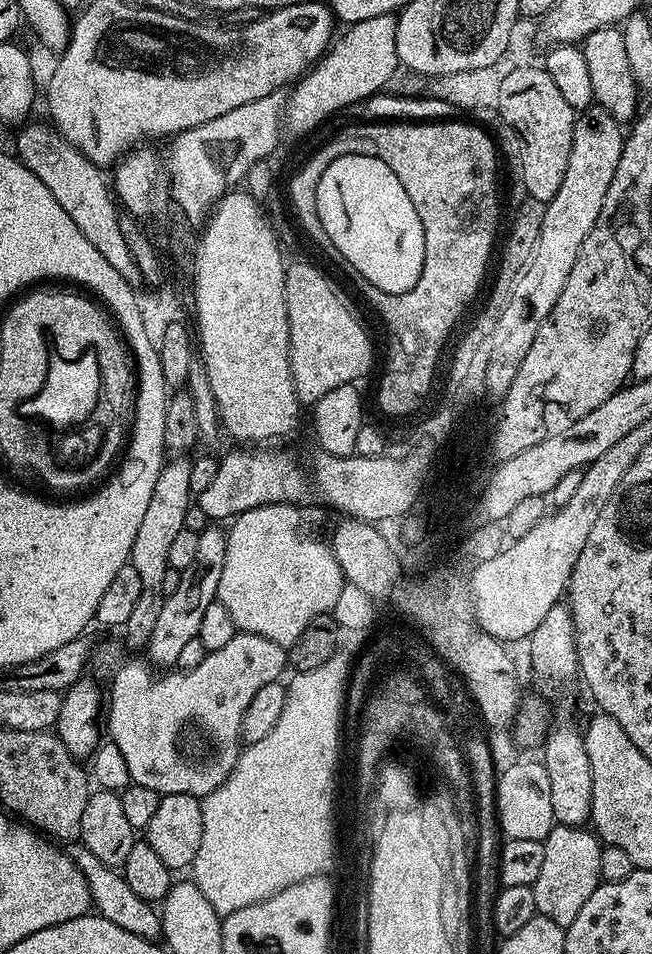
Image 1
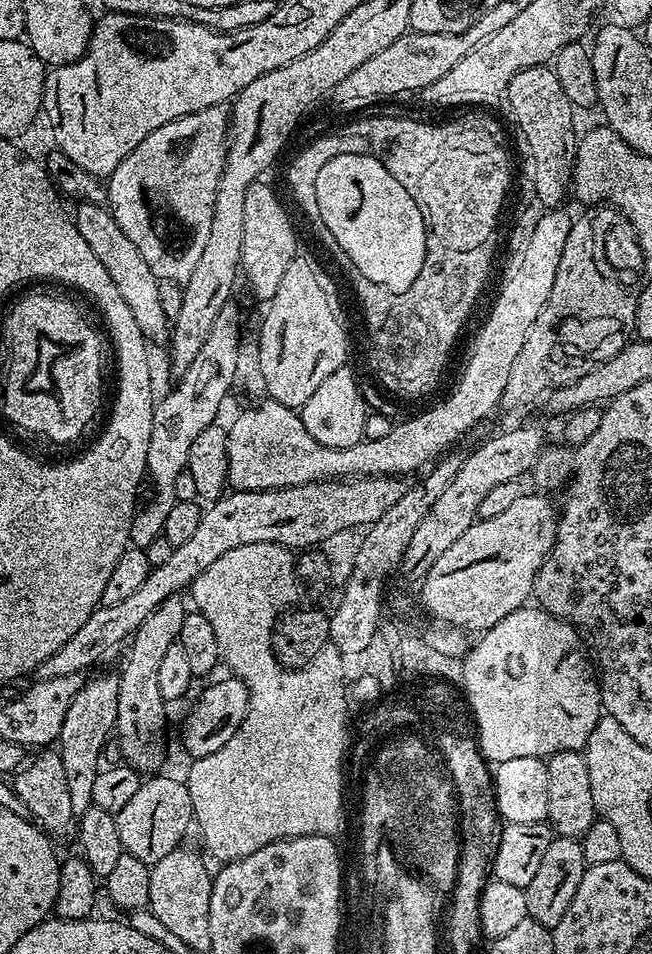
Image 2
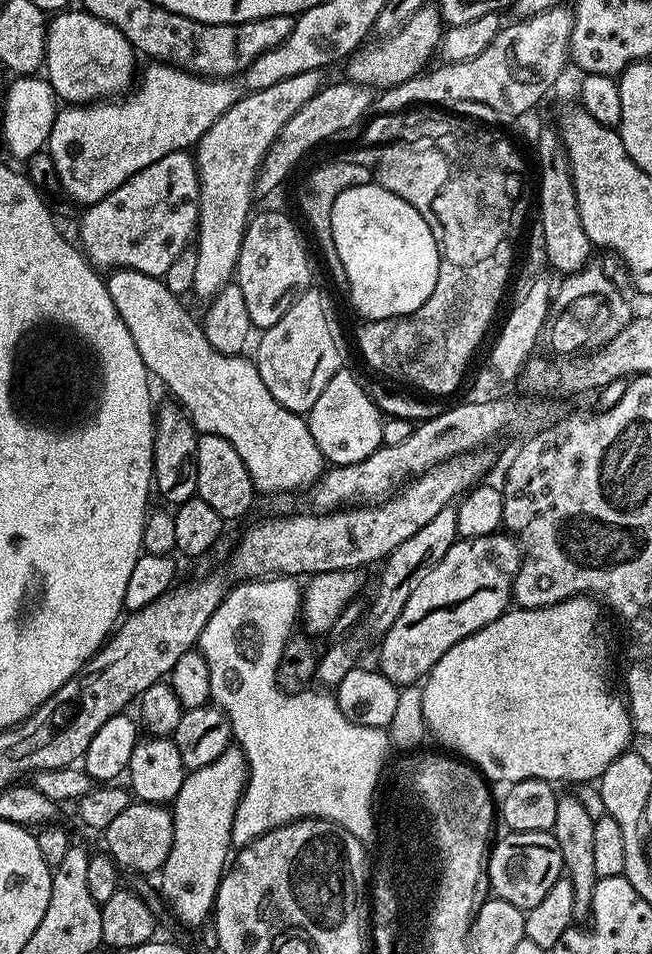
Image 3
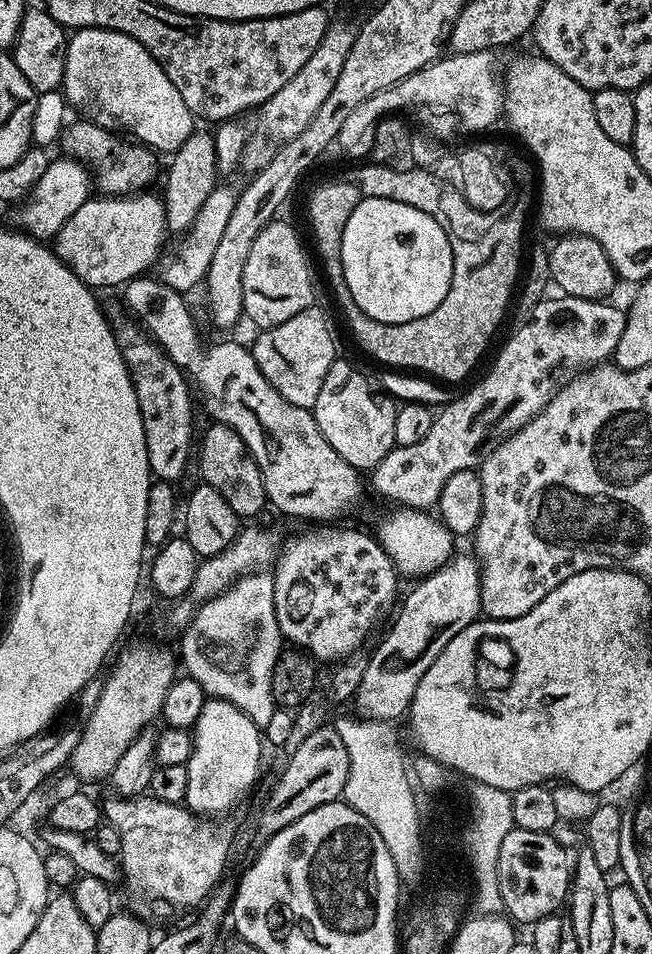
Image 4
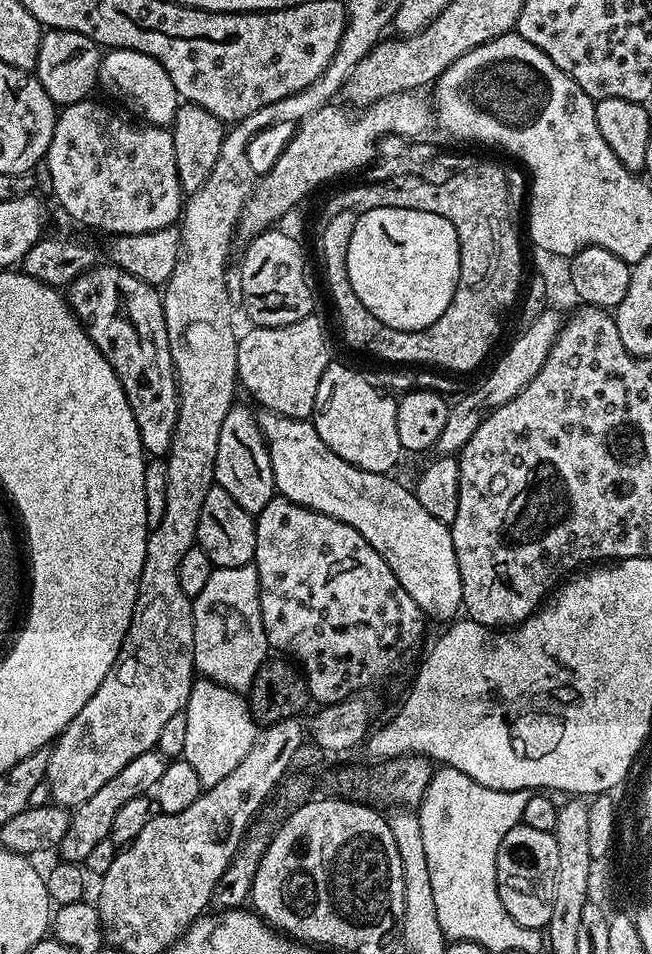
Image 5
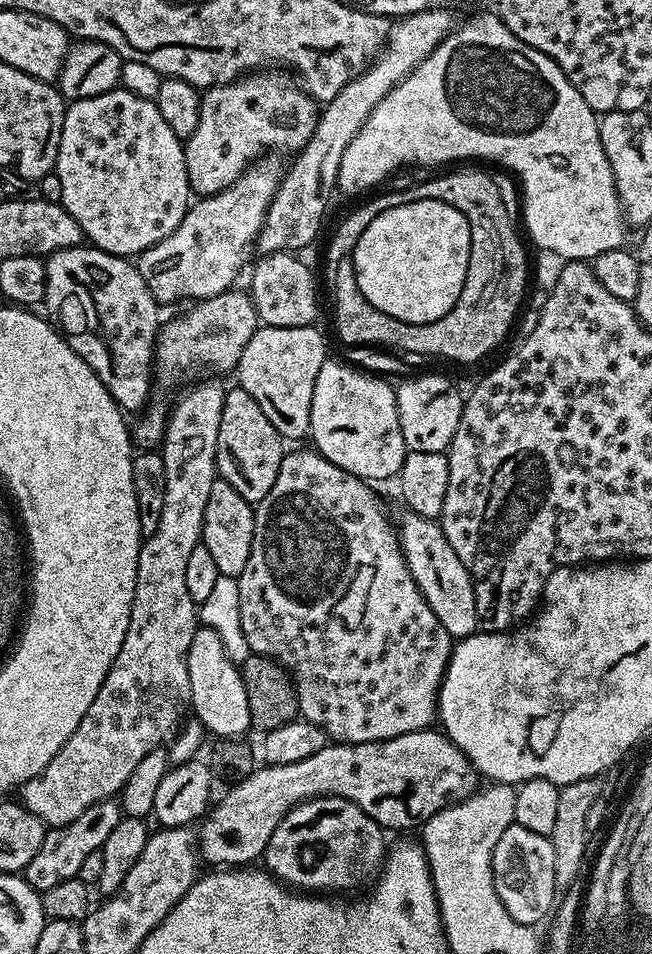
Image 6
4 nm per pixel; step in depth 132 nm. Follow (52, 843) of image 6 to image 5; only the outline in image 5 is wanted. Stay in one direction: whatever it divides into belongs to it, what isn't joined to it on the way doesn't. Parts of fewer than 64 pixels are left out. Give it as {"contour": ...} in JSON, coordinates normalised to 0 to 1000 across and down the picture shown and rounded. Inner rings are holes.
{"contour":[[[244,786],[212,790],[212,795],[206,795],[206,799],[195,803],[187,803],[187,807],[181,807],[181,811],[169,816],[169,820],[163,820],[156,828],[150,828],[150,832],[143,832],[140,836],[132,836],[132,841],[117,844],[109,852],[110,861],[101,870],[101,876],[95,878],[89,890],[90,900],[106,906],[127,907],[132,895],[144,891],[144,886],[170,877],[172,863],[181,849],[187,849],[187,845],[193,845],[199,836],[227,834],[238,827],[242,816],[248,816],[258,800]]]}

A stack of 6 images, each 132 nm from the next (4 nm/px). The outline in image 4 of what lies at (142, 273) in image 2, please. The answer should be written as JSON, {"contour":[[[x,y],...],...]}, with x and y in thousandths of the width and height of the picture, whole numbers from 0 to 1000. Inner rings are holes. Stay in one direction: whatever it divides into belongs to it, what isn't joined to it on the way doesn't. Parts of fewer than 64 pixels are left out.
{"contour":[[[230,289],[209,290],[196,295],[189,301],[190,314],[198,323],[195,326],[219,342],[235,356],[244,361],[245,365],[256,371],[273,385],[281,387],[282,391],[299,405],[302,412],[313,414],[313,428],[325,435],[324,439],[333,444],[351,444],[365,456],[371,459],[371,463],[377,463],[377,468],[383,472],[383,476],[390,480],[390,484],[396,488],[396,493],[402,497],[402,505],[408,509],[408,518],[411,519],[411,528],[423,531],[436,541],[456,541],[460,545],[503,545],[508,541],[521,541],[532,532],[540,532],[552,524],[552,499],[554,496],[543,488],[537,488],[531,484],[531,480],[525,480],[525,476],[518,476],[518,472],[512,472],[512,468],[506,468],[506,463],[500,463],[500,459],[494,455],[494,451],[488,451],[485,445],[485,437],[477,431],[463,426],[451,426],[445,421],[439,421],[439,417],[433,417],[433,413],[426,413],[426,409],[420,409],[420,405],[414,405],[414,400],[402,392],[402,388],[396,388],[396,379],[387,374],[385,368],[379,364],[374,365],[359,357],[350,356],[345,361],[325,361],[316,365],[310,358],[310,354],[304,348],[301,338],[284,317],[287,314],[281,307],[268,305],[258,301],[242,291],[230,292]]]}

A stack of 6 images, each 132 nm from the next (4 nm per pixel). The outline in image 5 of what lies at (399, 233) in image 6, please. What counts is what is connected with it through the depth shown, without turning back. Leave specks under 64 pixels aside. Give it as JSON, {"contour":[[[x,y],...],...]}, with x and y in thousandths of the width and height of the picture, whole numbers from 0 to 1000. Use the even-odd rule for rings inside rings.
{"contour":[[[577,218],[548,225],[543,245],[537,245],[537,262],[531,262],[531,287],[537,291],[537,300],[543,300],[543,308],[549,308],[555,321],[561,321],[561,325],[567,325],[567,329],[574,329],[574,333],[580,333],[580,338],[592,338],[592,342],[598,342],[604,346],[623,346],[624,348],[660,343],[666,338],[672,338],[672,333],[678,333],[678,329],[690,321],[690,317],[696,312],[704,286],[706,259],[702,258],[702,245],[693,234],[684,229],[678,229],[672,224],[660,224],[653,220],[610,218]]]}

